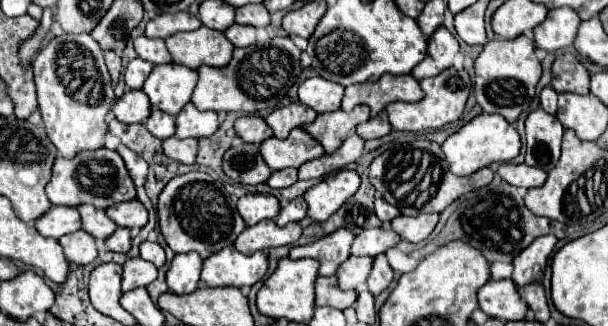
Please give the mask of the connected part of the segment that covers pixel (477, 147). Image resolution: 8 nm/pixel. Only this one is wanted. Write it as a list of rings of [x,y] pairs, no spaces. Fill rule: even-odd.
[[[480,113],[470,123],[466,123],[460,131],[452,133],[444,143],[442,151],[446,161],[450,163],[450,171],[454,175],[470,175],[482,167],[490,167],[494,161],[506,163],[512,161],[520,153],[520,135],[512,123],[508,123],[498,113]]]

